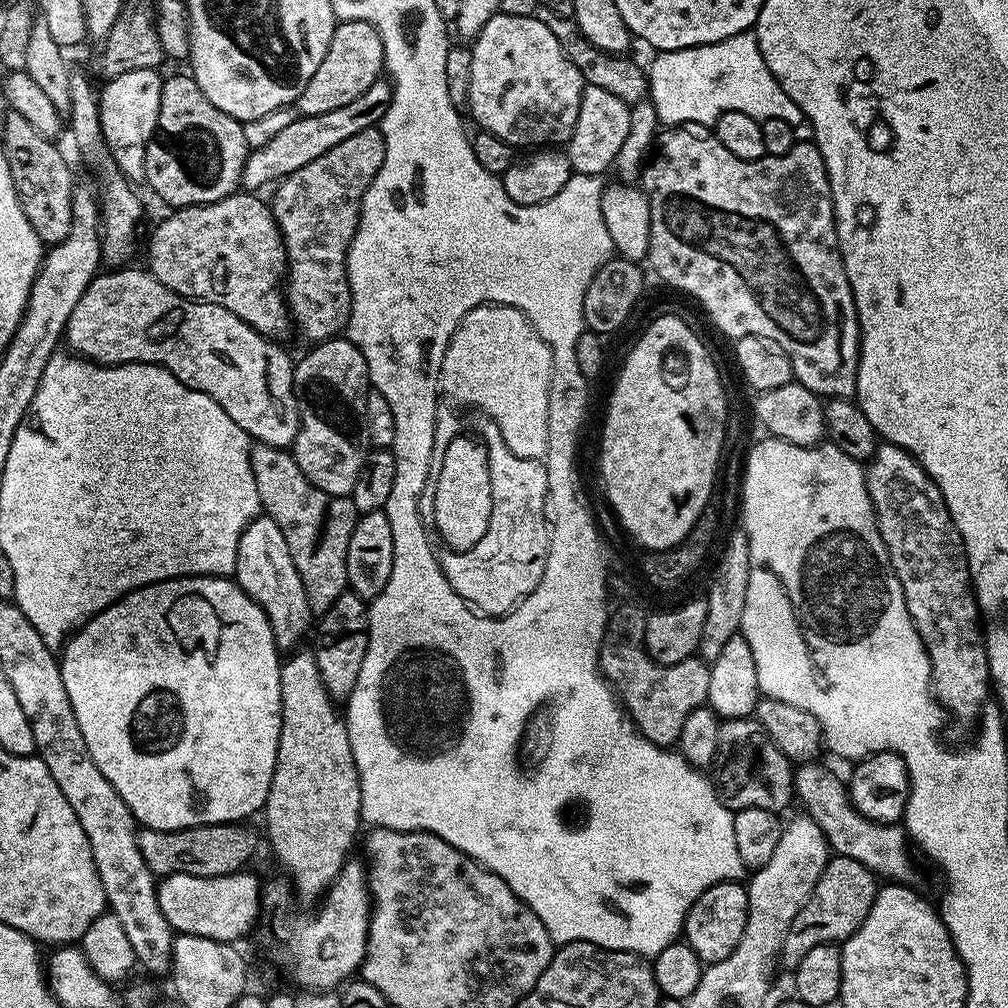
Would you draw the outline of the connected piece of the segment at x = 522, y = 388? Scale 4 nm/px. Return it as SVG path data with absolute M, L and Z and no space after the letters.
M476 305L461 317L455 334L449 337L440 367L439 387L459 407L482 411L493 420L512 454L531 460L547 455L549 442L549 386L552 384L551 345L533 330L517 308L508 305Z

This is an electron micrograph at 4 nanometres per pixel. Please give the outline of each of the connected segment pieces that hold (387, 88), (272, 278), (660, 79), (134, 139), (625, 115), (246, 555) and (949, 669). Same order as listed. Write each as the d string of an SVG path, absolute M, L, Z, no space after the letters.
M381 78L373 82L366 94L354 98L354 102L346 102L346 106L338 106L338 110L313 116L297 115L296 120L290 122L290 126L282 126L282 130L278 130L278 134L274 134L263 146L249 151L240 175L241 185L248 190L260 190L256 188L279 182L285 176L294 174L294 170L310 166L310 162L314 162L314 158L322 158L322 154L326 154L330 146L338 146L338 142L346 142L346 138L362 130L377 127L384 119L391 101L392 85L387 79Z
M248 190L231 192L213 204L195 204L189 208L169 211L169 216L157 226L148 246L148 264L153 276L180 296L203 300L230 310L245 320L256 332L269 338L280 338L293 327L286 303L286 257L284 235L276 224L271 207Z
M753 33L734 35L722 42L704 44L698 48L659 52L654 58L651 66L648 66L649 97L659 121L665 125L668 123L668 126L712 126L718 117L730 110L738 110L759 121L779 118L795 128L803 123L801 108L782 90L773 72L766 66Z
M154 68L130 70L126 74L111 77L107 81L108 85L98 94L104 140L108 143L114 162L124 173L124 179L129 182L143 181L146 174L146 146L156 131L162 102L164 80L160 74Z
M593 84L584 85L584 93L582 94L582 102L578 110L578 122L572 131L572 137L568 139L566 151L568 160L572 164L572 170L578 176L599 176L605 175L604 171L611 169L616 162L616 155L622 149L627 135L630 134L631 128L631 107L626 102L622 102L622 98L618 98L618 94L610 94L610 90L602 90L602 86L594 86Z
M257 516L240 535L234 579L242 591L266 614L277 649L295 649L299 645L296 643L307 632L309 635L314 624L314 613L310 610L304 583L302 578L298 578L298 566L294 566L294 558L290 558L290 546L286 546L286 538L282 538L278 522L274 522L269 516Z
M887 442L877 443L875 454L873 454L871 460L867 461L866 467L864 468L864 481L866 482L868 497L872 503L872 510L876 513L876 525L880 531L880 537L890 554L892 569L902 586L902 594L906 598L906 610L910 614L910 618L922 638L926 654L930 658L930 666L932 667L932 690L935 698L939 702L940 707L944 709L945 713L951 719L953 716L960 724L975 725L980 719L980 713L984 711L985 704L989 703L990 700L990 677L988 675L988 659L986 658L986 650L984 649L982 613L980 607L976 605L976 590L972 586L972 575L968 569L968 555L966 554L966 546L962 542L962 534L958 534L958 526L954 526L952 515L942 498L940 488L930 478L930 474L926 474L923 466L909 452L899 448L897 444L889 444Z

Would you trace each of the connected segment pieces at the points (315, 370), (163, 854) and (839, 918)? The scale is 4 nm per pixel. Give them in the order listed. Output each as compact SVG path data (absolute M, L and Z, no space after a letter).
M346 338L322 340L309 348L312 349L301 360L297 359L292 369L296 401L300 407L300 429L290 451L298 462L298 470L302 470L302 474L306 474L306 478L314 486L318 486L318 490L333 498L351 497L354 482L358 482L358 474L370 451L366 418L366 398L370 385L366 358L362 358L362 350L358 350L358 346L354 346Z
M244 822L203 824L202 826L183 828L173 832L141 827L136 833L138 850L142 850L142 858L146 860L146 866L150 866L153 876L157 878L174 875L175 872L178 874L200 875L202 878L230 875L232 872L241 871L247 865L244 863L256 852L256 836L247 828L248 826Z
M833 855L828 861L822 878L814 886L810 898L798 910L794 922L790 922L790 930L786 930L786 938L780 947L779 963L795 970L798 962L806 958L809 950L823 944L839 945L853 936L862 926L866 914L870 914L870 906L878 891L878 880L873 872L854 858Z

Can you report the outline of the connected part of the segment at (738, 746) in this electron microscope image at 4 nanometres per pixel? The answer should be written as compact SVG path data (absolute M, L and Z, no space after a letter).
M755 718L724 720L721 723L718 754L710 776L721 802L733 813L757 808L780 814L794 800L793 765L784 757L782 750L774 746L764 727Z

